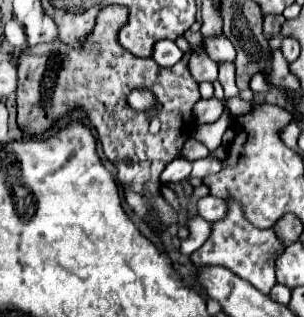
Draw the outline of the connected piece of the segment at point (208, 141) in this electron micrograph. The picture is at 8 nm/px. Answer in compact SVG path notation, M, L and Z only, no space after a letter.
M225 109L223 117L217 119L215 123L211 123L211 125L197 125L195 131L193 131L193 137L197 141L201 141L209 151L215 151L221 145L221 137L223 137L225 129L229 127L229 117L227 115L229 115L229 111Z

